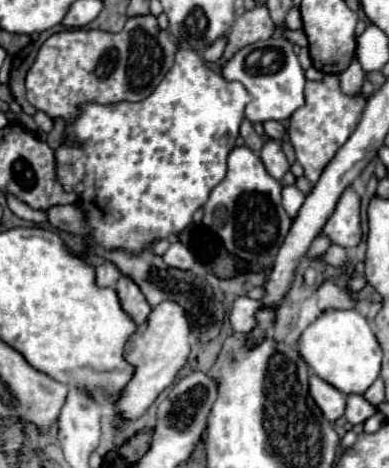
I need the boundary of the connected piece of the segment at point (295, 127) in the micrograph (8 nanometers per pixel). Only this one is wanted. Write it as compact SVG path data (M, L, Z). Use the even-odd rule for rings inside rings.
M336 74L324 76L324 80L307 80L304 88L304 106L300 106L290 116L288 136L296 150L296 160L302 164L306 178L316 184L324 166L332 160L336 150L348 140L352 134L352 128L356 128L358 118L366 106L366 100L362 94L358 96L346 96L340 90L340 82Z

